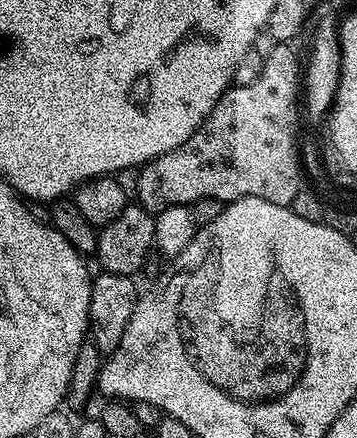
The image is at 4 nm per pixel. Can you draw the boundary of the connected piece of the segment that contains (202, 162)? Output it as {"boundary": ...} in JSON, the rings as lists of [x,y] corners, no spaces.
{"boundary":[[[275,43],[270,46],[263,62],[261,75],[248,85],[232,84],[213,111],[173,151],[154,157],[138,170],[139,182],[135,189],[139,192],[138,204],[144,209],[158,211],[174,205],[190,206],[197,200],[212,197],[222,203],[239,201],[242,197],[265,199],[269,203],[290,206],[295,195],[301,189],[301,179],[295,174],[295,156],[291,150],[291,127],[294,121],[295,75],[301,69],[301,61],[295,58],[292,46],[287,43]]]}

